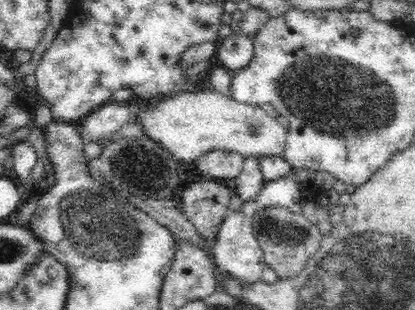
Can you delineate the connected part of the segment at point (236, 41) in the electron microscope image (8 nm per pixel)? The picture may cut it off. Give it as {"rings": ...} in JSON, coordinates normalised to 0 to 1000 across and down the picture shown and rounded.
{"rings":[[[557,110],[533,123],[523,142],[523,181],[516,200],[557,232],[576,226],[610,187],[610,132],[605,119],[581,110]]]}

